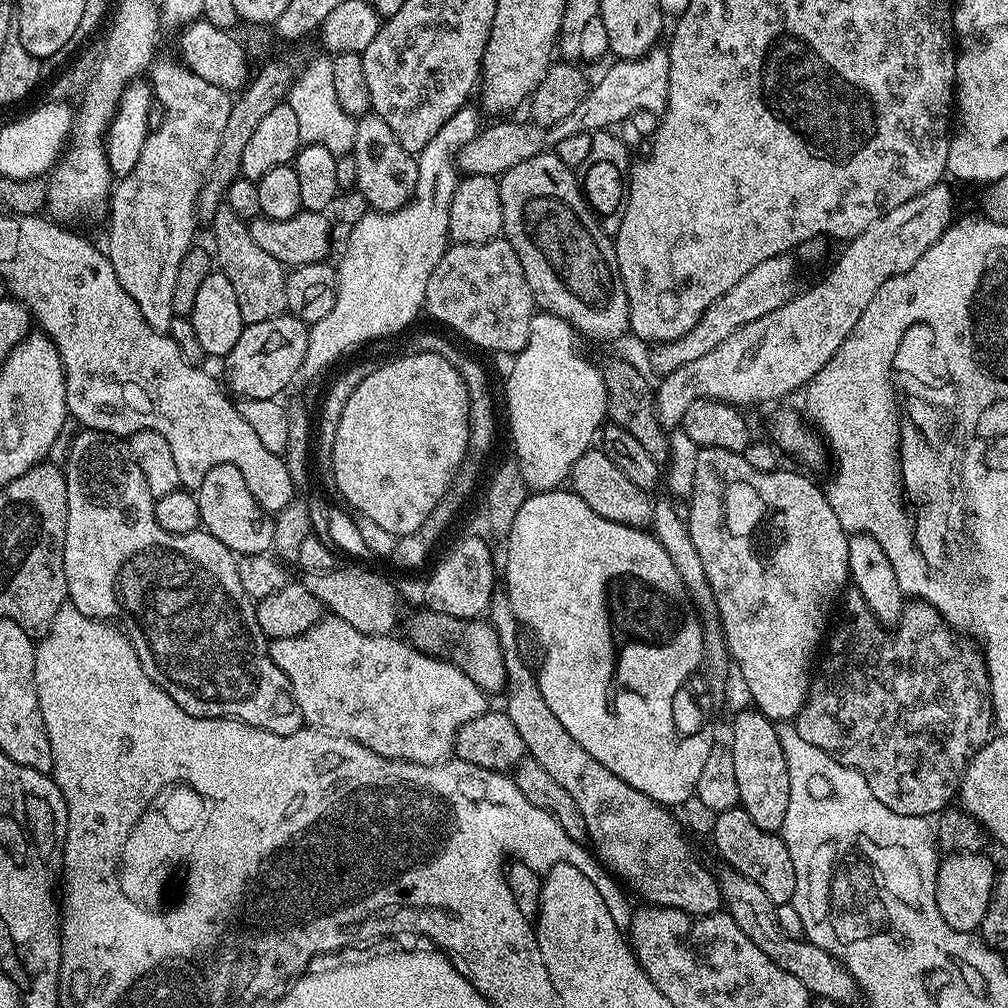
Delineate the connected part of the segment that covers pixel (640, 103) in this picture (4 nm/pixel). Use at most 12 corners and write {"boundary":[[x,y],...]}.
{"boundary":[[667,47],[616,65],[562,122],[492,125],[456,155],[504,175],[555,144],[668,105]]}

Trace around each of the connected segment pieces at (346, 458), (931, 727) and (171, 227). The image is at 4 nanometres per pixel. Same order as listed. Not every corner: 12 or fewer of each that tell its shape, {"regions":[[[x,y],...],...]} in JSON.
{"regions":[[[434,353],[351,394],[330,463],[355,511],[417,531],[469,455]],[[852,594],[796,729],[935,817],[993,735],[988,665],[933,604]],[[150,69],[162,126],[111,189],[106,255],[167,333],[232,100]]]}

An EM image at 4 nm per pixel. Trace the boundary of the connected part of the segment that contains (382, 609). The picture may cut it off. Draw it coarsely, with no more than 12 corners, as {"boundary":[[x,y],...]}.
{"boundary":[[337,566],[302,583],[331,615],[364,636],[396,624],[386,577]]}

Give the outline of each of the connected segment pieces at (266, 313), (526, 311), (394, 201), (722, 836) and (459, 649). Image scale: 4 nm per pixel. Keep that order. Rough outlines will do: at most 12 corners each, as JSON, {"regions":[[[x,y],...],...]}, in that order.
{"regions":[[[227,202],[210,221],[214,264],[230,278],[245,324],[288,312],[256,300],[258,246]],[[507,238],[453,243],[424,308],[488,352],[520,352],[534,315]],[[380,116],[356,120],[356,188],[375,211],[415,193],[417,157]],[[744,808],[719,813],[710,840],[723,863],[792,903],[796,875],[783,836]],[[421,610],[413,648],[449,644],[451,663],[483,692],[505,691],[504,648],[487,619]]]}

